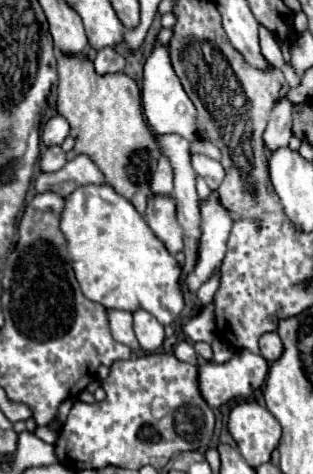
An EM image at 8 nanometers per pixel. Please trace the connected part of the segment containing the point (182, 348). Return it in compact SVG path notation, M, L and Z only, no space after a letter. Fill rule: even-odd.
M180 340L174 344L174 356L182 362L190 362L190 364L196 364L198 362L198 356L196 356L196 350L192 346L192 342L188 340Z

